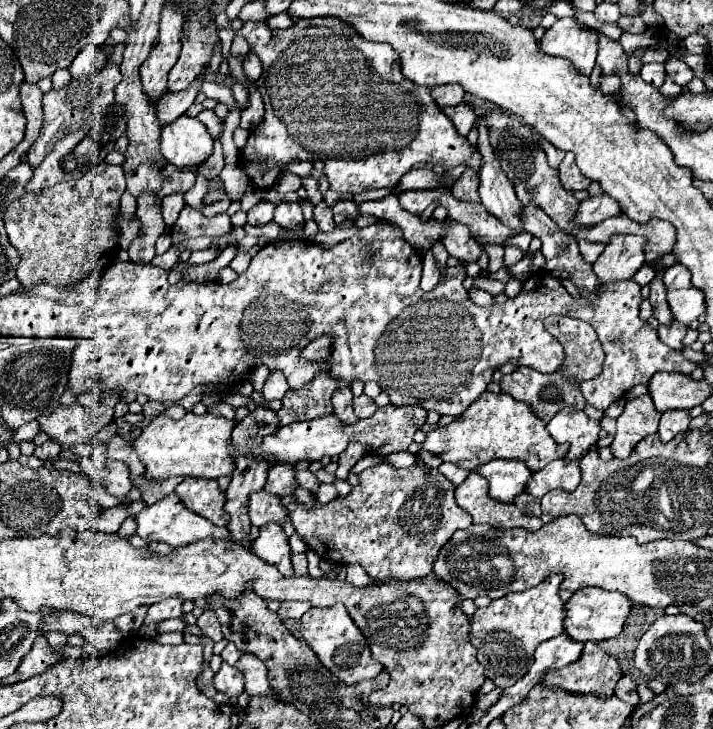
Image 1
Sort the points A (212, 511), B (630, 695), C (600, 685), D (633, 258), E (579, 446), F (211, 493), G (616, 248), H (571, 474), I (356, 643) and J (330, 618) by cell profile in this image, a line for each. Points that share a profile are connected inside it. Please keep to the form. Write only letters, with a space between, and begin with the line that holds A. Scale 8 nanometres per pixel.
A F
B
C
D G
E
H
I J

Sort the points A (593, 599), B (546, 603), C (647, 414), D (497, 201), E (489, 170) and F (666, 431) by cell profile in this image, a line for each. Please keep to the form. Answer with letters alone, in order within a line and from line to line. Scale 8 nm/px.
A
B
C
D E
F

